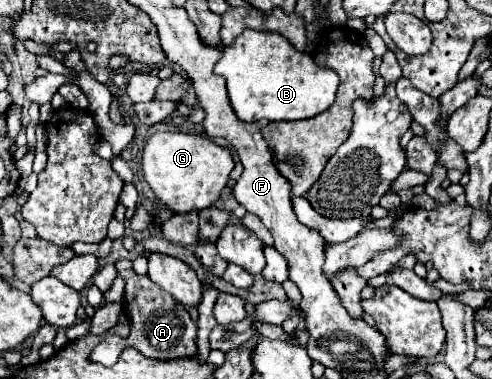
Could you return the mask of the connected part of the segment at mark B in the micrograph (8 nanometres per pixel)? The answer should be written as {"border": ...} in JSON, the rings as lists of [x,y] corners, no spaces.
{"border":[[[246,29],[222,49],[222,57],[214,67],[216,75],[226,79],[230,105],[240,121],[298,121],[326,111],[336,97],[340,85],[332,69],[318,67],[308,53],[292,49],[278,33],[262,33]]]}

